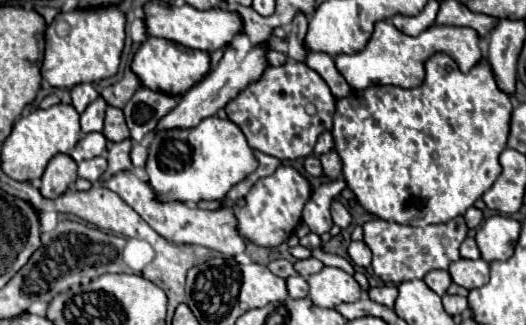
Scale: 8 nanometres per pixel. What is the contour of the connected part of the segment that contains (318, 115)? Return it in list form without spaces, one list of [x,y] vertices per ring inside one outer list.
[[[288,62],[278,68],[270,66],[258,82],[226,104],[226,114],[240,126],[250,148],[280,160],[296,160],[312,154],[316,138],[332,130],[334,106],[336,98],[314,70],[304,62]]]

